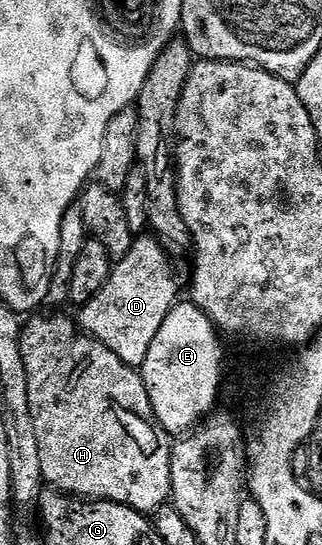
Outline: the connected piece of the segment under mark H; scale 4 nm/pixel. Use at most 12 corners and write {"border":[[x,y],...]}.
{"border":[[65,315],[21,329],[45,483],[156,512],[140,370]]}

